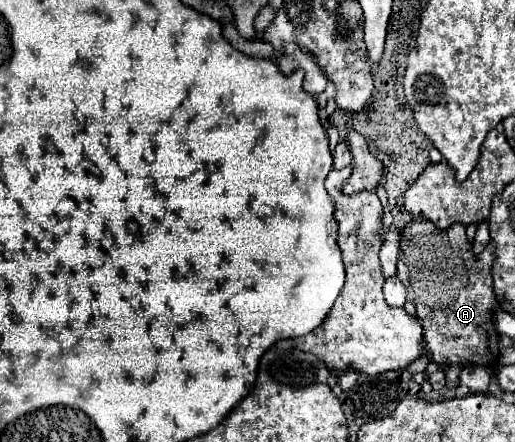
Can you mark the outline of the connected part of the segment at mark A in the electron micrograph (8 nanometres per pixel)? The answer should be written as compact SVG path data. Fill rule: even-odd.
M414 219L400 231L400 253L398 253L398 273L396 277L404 283L408 299L416 307L416 315L422 319L426 347L436 363L452 363L446 371L446 387L458 387L458 375L464 363L494 367L498 363L498 331L494 327L492 311L496 307L492 289L492 269L494 245L490 243L484 253L476 259L472 255L472 245L466 239L466 229L462 223L454 223L450 229L438 229L428 219Z

